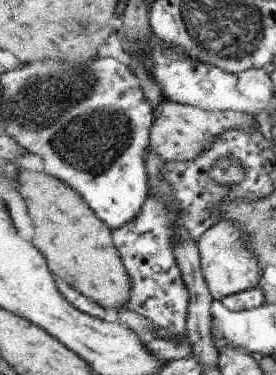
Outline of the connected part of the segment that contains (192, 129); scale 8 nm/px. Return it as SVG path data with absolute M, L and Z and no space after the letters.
M163 101L157 109L157 122L153 122L149 133L149 150L165 161L186 161L198 158L204 150L210 148L214 138L226 130L256 130L259 124L249 114L236 111L209 111L195 106Z

